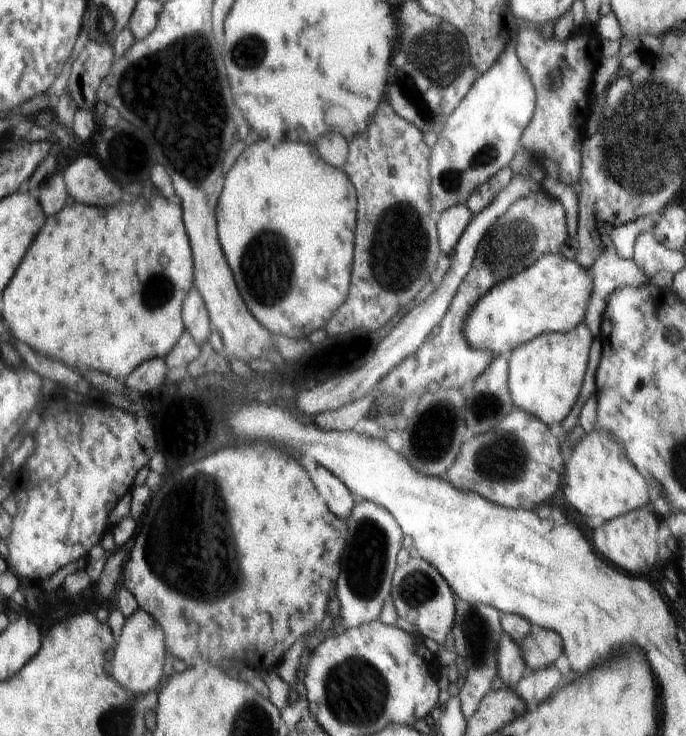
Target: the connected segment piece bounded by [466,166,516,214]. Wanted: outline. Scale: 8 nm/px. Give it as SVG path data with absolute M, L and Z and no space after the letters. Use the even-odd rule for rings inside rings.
M504 167L499 170L494 176L491 176L484 184L481 184L467 200L467 207L472 214L482 212L495 198L496 195L504 190L515 178L515 173L510 170L510 167Z

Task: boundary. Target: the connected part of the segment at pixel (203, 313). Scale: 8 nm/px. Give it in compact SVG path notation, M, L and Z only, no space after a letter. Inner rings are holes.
M195 286L192 287L192 290L184 299L182 318L185 329L188 329L188 332L194 337L199 346L209 339L212 329L209 312L202 295Z

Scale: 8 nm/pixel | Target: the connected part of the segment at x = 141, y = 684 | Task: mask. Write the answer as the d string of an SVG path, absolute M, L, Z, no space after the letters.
M139 608L134 614L125 618L120 644L116 644L116 654L112 660L112 672L116 672L116 680L132 692L156 691L166 680L162 671L166 650L163 628L153 616Z

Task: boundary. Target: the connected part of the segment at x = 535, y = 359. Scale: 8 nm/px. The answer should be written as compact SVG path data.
M586 324L577 325L567 333L544 333L516 347L509 359L508 386L516 407L539 418L544 424L569 423L576 412L594 336Z

